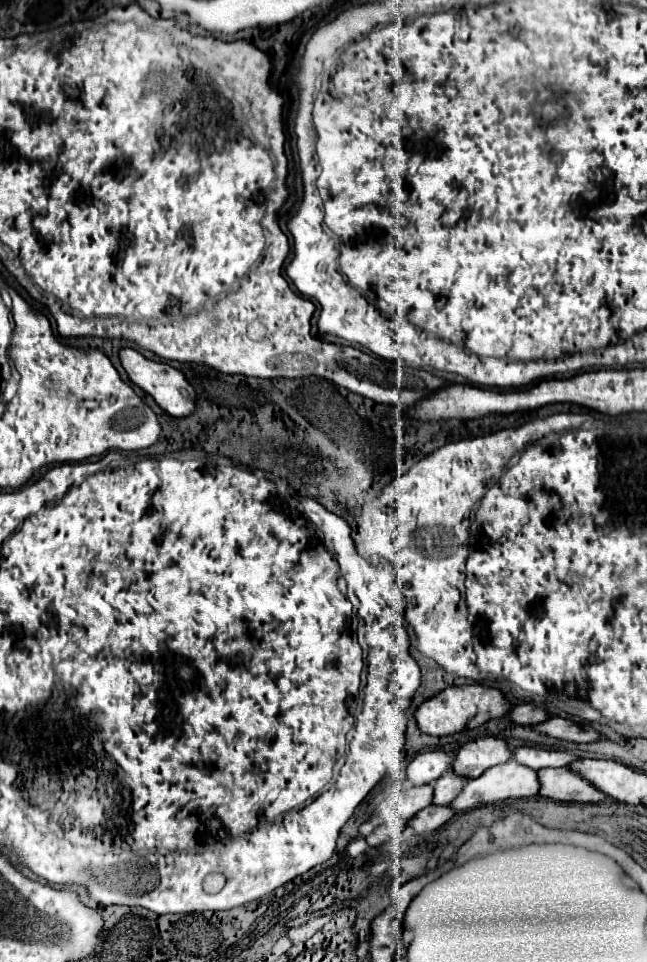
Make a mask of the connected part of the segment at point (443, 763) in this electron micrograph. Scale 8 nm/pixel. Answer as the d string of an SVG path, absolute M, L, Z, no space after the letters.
M441 751L421 753L409 761L409 765L405 767L405 775L413 785L429 785L449 769L451 761L453 757Z

